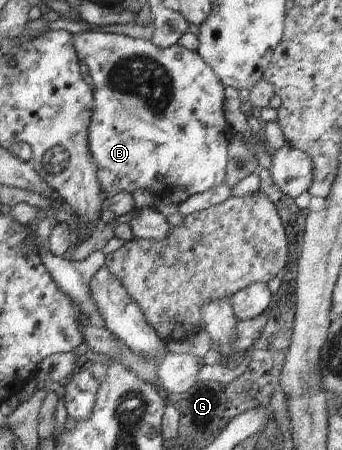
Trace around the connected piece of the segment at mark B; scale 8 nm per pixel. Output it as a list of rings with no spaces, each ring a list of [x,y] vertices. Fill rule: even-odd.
[[[86,31],[73,34],[72,41],[78,60],[89,67],[89,76],[93,80],[92,94],[94,95],[94,112],[88,125],[88,146],[94,166],[96,167],[97,181],[104,193],[113,197],[120,192],[133,193],[134,190],[148,190],[153,195],[163,188],[181,188],[187,190],[189,197],[209,191],[211,188],[224,185],[226,167],[229,163],[228,145],[235,134],[234,129],[225,119],[223,102],[226,99],[227,88],[217,79],[215,72],[201,59],[197,51],[185,48],[185,44],[177,44],[170,48],[158,48],[147,40],[140,40],[123,34],[106,34],[103,32]]]

